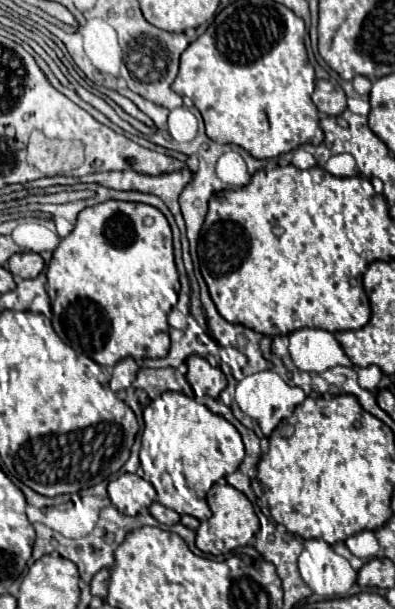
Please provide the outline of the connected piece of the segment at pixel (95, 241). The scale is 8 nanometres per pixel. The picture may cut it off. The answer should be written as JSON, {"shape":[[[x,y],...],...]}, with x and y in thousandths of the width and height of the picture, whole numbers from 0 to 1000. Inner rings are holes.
{"shape":[[[261,330],[195,353],[185,379],[154,392],[119,438],[119,471],[129,471],[129,511],[139,547],[190,576],[230,586],[251,599],[286,603],[316,586],[392,589],[428,576],[423,514],[448,498],[453,452],[438,429],[433,373],[418,353],[367,333]]]}

